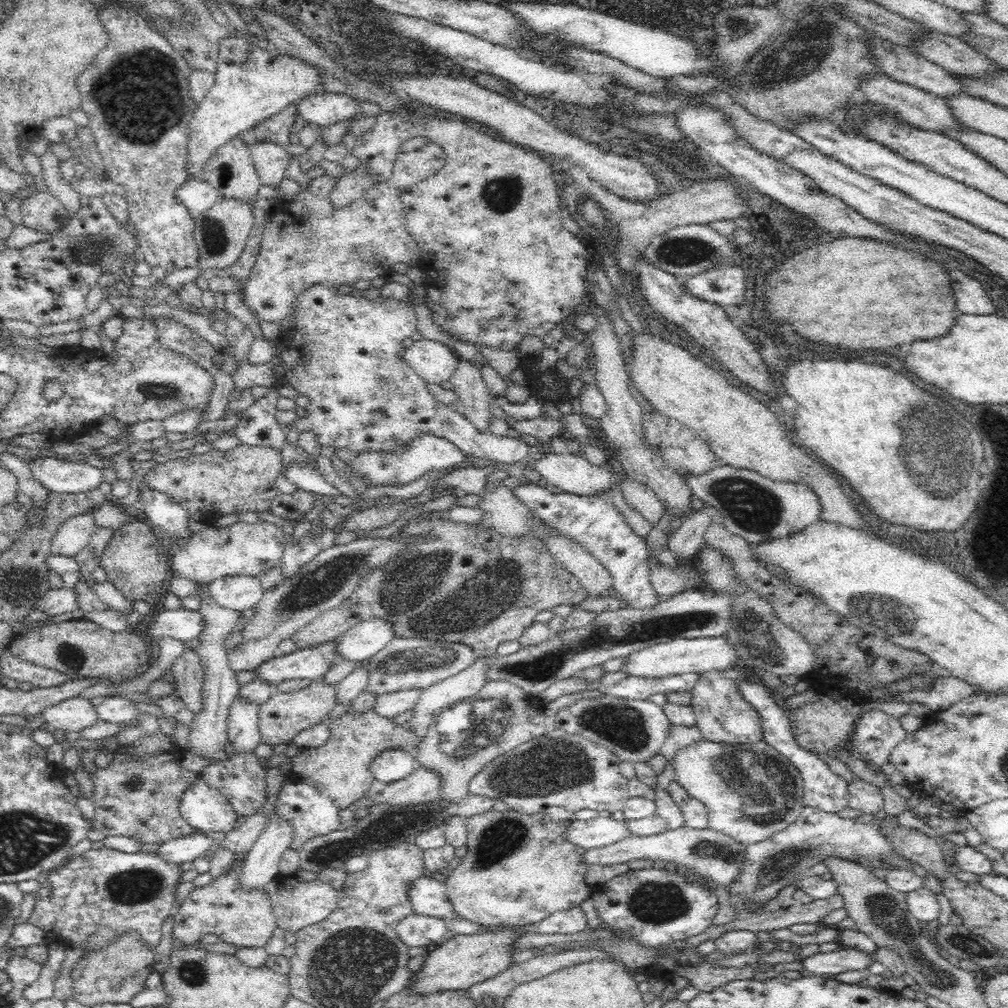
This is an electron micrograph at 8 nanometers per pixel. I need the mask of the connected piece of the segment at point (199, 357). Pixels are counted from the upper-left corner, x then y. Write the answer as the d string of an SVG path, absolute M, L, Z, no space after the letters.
M159 318L156 328L161 344L164 344L165 348L184 354L215 373L212 356L216 354L216 350L208 342L190 331L187 326L175 320L168 321L168 318L166 321Z

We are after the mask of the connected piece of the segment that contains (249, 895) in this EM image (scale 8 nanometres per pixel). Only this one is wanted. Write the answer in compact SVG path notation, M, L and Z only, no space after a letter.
M244 855L235 865L206 886L198 886L182 898L182 904L173 915L173 935L181 943L194 945L205 934L217 934L220 940L231 942L239 947L264 947L277 926L276 913L272 900L262 888L243 888L241 886L242 868L246 862Z

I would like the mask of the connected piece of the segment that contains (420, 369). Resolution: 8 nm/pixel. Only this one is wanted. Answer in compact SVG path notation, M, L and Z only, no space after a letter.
M426 338L415 341L405 350L404 357L428 384L441 386L451 379L460 362L455 350Z

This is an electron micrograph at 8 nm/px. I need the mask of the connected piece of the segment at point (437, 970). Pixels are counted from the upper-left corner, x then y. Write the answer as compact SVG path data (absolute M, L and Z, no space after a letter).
M494 927L484 934L456 935L452 940L438 943L438 947L426 954L421 967L407 980L403 990L409 990L414 996L426 996L426 994L436 994L436 992L446 992L446 990L464 990L477 982L484 982L488 978L495 977L496 974L504 972L510 964L512 941L522 934L517 934L511 927Z

